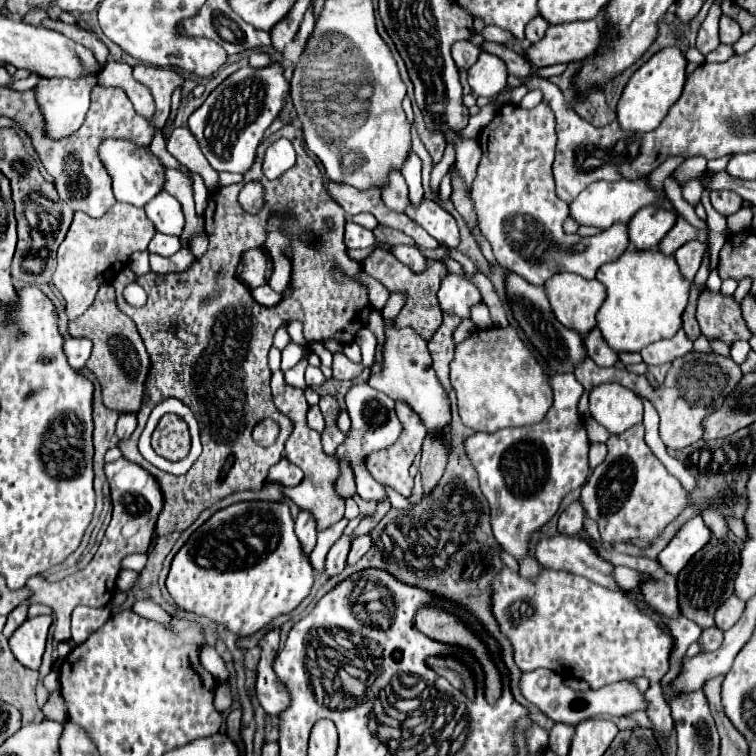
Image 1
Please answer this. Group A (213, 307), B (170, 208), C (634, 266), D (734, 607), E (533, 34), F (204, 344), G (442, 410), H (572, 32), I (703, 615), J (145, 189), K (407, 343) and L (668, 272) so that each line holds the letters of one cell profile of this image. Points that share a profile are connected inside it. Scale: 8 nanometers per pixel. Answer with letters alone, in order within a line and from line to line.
A F
B
C L
D
E
G K
H
I
J

